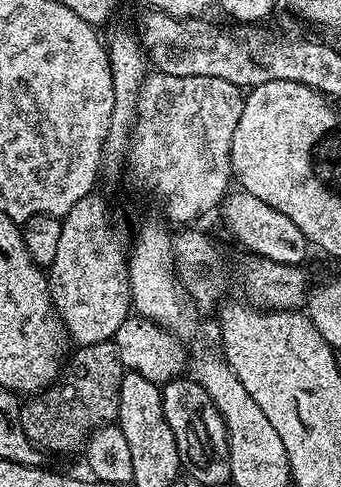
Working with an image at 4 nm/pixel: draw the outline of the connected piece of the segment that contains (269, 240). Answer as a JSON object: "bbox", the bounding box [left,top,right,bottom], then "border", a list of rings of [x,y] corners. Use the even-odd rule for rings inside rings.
{"bbox":[221,191,308,265],"border":[[[230,191],[222,200],[221,213],[223,223],[230,228],[231,235],[246,248],[247,254],[289,265],[302,265],[305,262],[308,242],[304,231],[300,231],[300,227],[296,227],[288,215],[280,215],[276,207],[268,207],[264,199],[256,199],[256,195],[251,193]]]}

